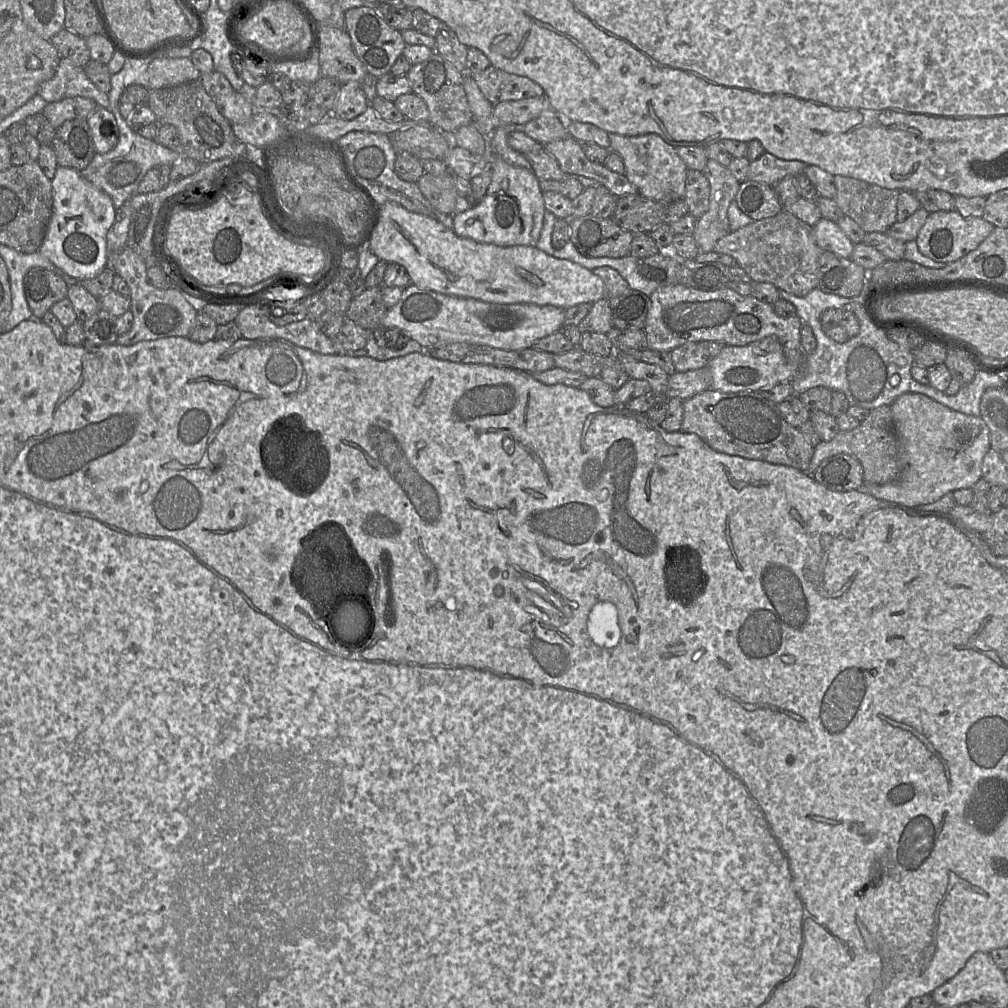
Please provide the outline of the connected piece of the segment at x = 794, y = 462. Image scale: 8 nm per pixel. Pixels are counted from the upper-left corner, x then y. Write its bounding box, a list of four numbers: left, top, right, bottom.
[681,389,815,472]

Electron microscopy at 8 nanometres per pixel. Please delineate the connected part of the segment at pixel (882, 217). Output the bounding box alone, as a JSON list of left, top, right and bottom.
[834,175,907,233]

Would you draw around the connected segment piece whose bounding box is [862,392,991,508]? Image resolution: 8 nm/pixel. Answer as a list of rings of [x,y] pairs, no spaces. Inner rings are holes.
[[[920,393],[900,395],[891,405],[893,428],[899,444],[900,473],[889,483],[864,484],[862,489],[873,497],[915,508],[942,498],[945,494],[963,488],[972,488],[982,478],[982,462],[991,448],[990,430],[981,416],[967,415]]]

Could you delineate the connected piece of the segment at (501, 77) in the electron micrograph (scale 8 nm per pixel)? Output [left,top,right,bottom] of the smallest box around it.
[467,65,544,105]

